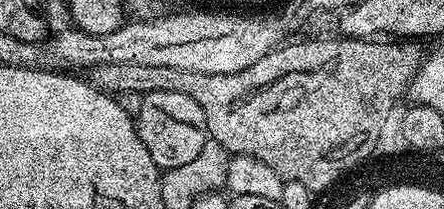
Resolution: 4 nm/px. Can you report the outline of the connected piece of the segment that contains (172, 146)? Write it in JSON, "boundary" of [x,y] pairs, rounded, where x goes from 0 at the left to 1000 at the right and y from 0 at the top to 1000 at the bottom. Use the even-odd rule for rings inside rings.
{"boundary":[[[356,431],[320,455],[315,488],[313,526],[304,536],[311,646],[360,818],[426,785],[471,670],[459,522],[432,464],[403,440]]]}

